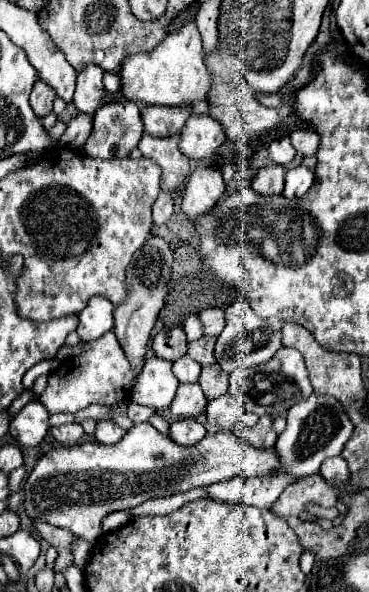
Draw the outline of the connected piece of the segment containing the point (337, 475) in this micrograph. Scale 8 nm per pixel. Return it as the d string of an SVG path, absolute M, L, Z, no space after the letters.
M329 457L329 459L325 459L319 473L331 485L339 485L339 483L347 481L349 475L351 475L349 467L347 467L347 461L343 457Z

